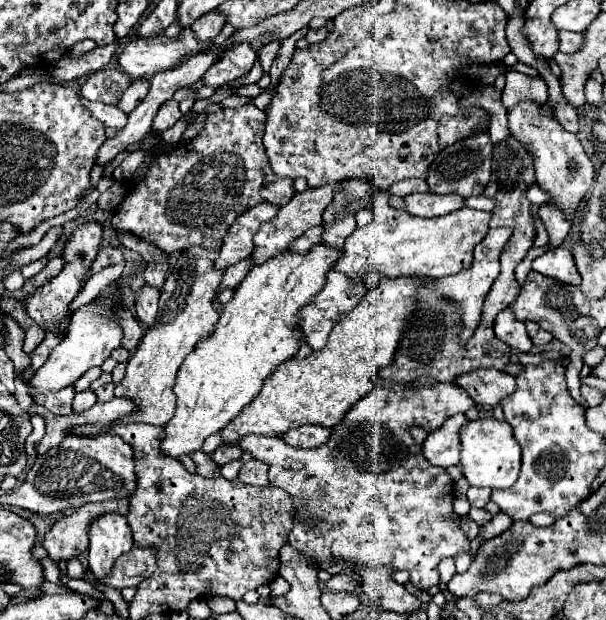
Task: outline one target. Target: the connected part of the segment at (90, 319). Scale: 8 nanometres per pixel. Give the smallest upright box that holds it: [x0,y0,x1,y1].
[29,301,123,395]

